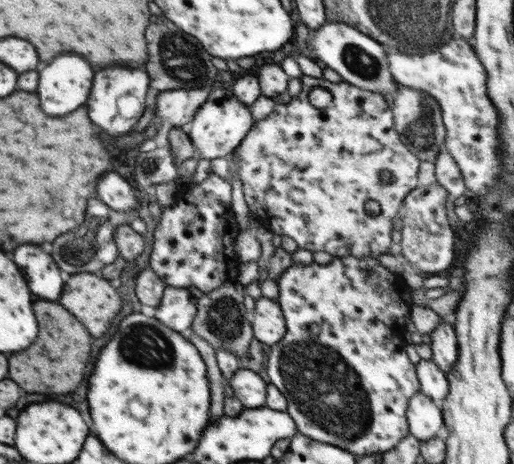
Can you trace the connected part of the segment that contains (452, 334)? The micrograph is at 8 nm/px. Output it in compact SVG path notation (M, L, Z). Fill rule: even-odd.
M447 319L441 320L431 334L432 360L447 373L458 358L458 339L456 329Z

